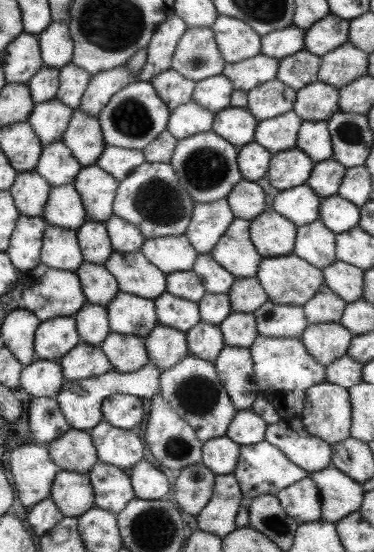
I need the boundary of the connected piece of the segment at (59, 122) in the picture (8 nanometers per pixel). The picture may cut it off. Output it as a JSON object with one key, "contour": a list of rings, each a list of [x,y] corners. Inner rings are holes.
{"contour":[[[53,98],[34,104],[27,123],[44,146],[54,141],[61,141],[62,133],[67,128],[72,113],[70,107]]]}

